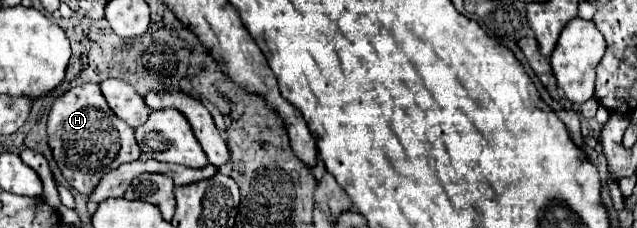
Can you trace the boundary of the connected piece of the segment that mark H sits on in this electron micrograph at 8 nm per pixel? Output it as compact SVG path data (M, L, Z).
M96 83L74 87L54 101L48 115L48 145L64 179L82 195L90 195L106 171L136 161L142 153L134 139L134 129L110 111Z

